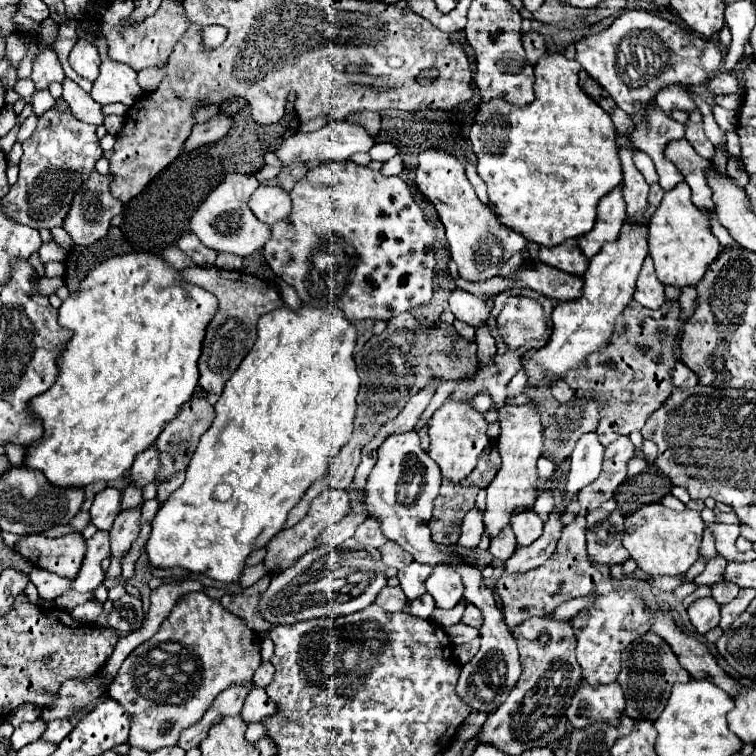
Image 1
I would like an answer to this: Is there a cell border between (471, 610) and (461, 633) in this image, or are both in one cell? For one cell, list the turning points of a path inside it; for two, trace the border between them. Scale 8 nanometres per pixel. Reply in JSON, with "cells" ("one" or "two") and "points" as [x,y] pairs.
{"cells":"two","points":[[461,622],[465,623],[466,625],[471,625],[472,627],[479,628]]}

